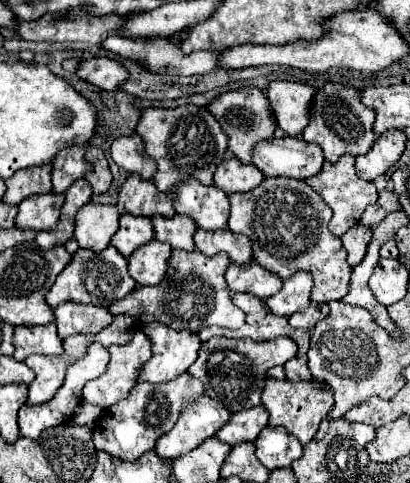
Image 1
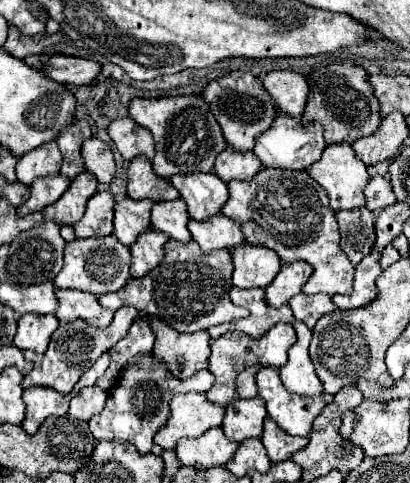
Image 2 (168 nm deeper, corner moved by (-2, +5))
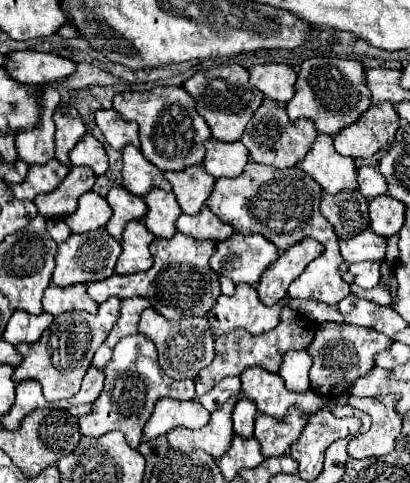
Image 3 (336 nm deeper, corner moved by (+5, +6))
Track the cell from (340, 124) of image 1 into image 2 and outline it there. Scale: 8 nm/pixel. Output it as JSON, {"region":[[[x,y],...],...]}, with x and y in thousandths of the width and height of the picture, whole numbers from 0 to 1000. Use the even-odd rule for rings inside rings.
{"region":[[[815,128],[751,161],[751,211],[737,236],[737,253],[780,253],[790,261],[795,298],[849,294],[859,298],[868,286],[902,282],[927,261],[927,219],[912,199],[912,186],[898,170],[898,153],[883,137],[863,128]],[[922,248],[922,253],[912,253]]]}

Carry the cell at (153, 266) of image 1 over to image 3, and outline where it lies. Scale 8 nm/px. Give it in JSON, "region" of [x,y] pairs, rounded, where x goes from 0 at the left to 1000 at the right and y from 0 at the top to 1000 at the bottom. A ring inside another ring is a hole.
{"region":[[[320,458],[300,478],[300,495],[295,495],[300,524],[285,540],[280,561],[290,569],[315,569],[373,553],[373,528],[363,524],[363,507],[373,495],[378,487],[359,478],[359,470],[344,458]]]}

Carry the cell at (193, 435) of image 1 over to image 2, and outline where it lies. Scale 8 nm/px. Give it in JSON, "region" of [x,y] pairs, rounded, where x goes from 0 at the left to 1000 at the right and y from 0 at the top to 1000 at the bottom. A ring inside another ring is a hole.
{"region":[[[439,816],[415,832],[415,861],[385,890],[376,919],[424,928],[439,907],[498,899],[507,886],[541,882],[546,841],[507,832],[502,816]]]}

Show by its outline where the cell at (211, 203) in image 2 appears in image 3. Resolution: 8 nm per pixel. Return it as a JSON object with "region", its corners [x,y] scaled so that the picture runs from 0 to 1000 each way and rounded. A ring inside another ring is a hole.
{"region":[[[461,346],[432,358],[402,358],[402,366],[412,371],[412,379],[422,383],[422,400],[446,433],[446,441],[456,445],[480,445],[490,437],[490,429],[505,420],[515,391],[524,383],[524,366],[510,366],[510,358],[500,358],[500,346]]]}

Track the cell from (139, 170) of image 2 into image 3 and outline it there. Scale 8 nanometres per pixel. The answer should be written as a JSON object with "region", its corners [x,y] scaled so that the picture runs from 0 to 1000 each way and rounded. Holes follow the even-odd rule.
{"region":[[[310,300],[300,308],[300,387],[315,400],[344,408],[354,408],[368,391],[417,395],[417,383],[398,358],[373,337],[363,337],[324,300]]]}

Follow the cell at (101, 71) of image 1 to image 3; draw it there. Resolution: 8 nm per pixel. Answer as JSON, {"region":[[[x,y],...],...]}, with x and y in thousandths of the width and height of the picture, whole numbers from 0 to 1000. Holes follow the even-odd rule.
{"region":[[[37,106],[17,114],[17,151],[61,176],[115,176],[154,168],[178,151],[188,135],[173,122],[154,122],[129,110],[95,106]]]}

